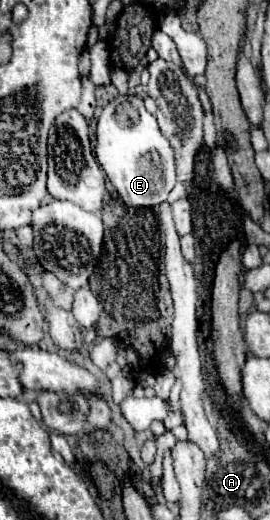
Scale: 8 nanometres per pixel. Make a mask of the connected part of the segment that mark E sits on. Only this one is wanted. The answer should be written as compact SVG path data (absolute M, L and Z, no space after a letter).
M117 95L105 105L97 124L95 157L127 207L155 207L167 199L175 185L171 145L137 95Z

